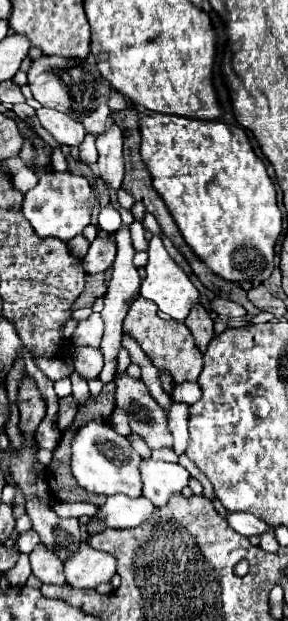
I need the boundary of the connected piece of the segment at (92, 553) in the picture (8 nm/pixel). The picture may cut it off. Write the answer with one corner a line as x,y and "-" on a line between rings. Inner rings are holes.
81,542
77,554
71,554
65,560
65,578
73,588
97,588
105,584
115,574
115,558
107,552
91,548
87,542

